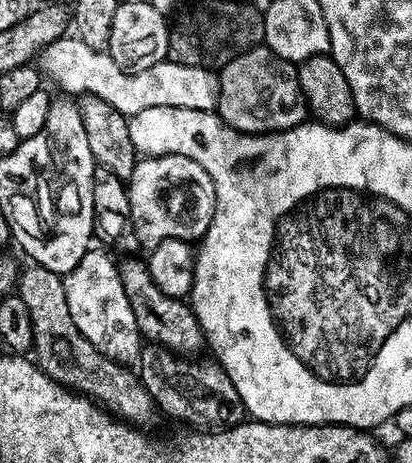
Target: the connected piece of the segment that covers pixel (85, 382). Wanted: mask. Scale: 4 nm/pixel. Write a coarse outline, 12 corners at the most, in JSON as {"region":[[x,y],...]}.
{"region":[[32,264],[18,293],[34,361],[119,421],[148,428],[157,407],[131,369],[78,332],[63,277]]}

